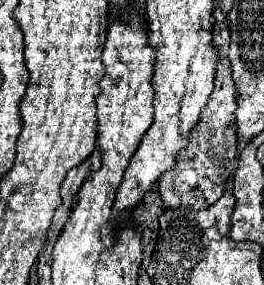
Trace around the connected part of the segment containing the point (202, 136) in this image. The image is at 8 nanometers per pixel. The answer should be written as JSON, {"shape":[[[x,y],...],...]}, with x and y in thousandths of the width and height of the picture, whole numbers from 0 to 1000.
{"shape":[[[830,70],[814,77],[814,189],[822,189],[822,260],[814,260],[814,309],[792,337],[792,365],[761,400],[754,435],[723,463],[723,505],[693,519],[670,547],[670,575],[655,596],[617,611],[602,632],[602,688],[617,702],[617,737],[686,737],[686,744],[746,744],[792,730],[814,702],[845,688],[852,639],[867,632],[875,604],[890,596],[898,554],[898,435],[890,435],[890,379],[898,379],[898,316],[875,274],[875,225],[860,204],[867,140],[852,84]]]}

